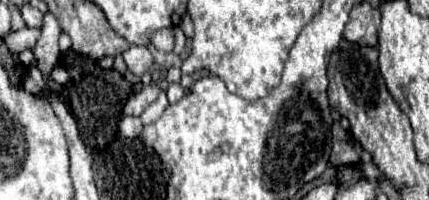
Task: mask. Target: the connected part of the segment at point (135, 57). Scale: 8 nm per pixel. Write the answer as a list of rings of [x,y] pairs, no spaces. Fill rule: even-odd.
[[[131,45],[123,53],[123,59],[125,59],[129,71],[133,75],[139,75],[139,77],[153,67],[153,55],[151,55],[151,51],[147,47],[141,47],[141,45]]]

